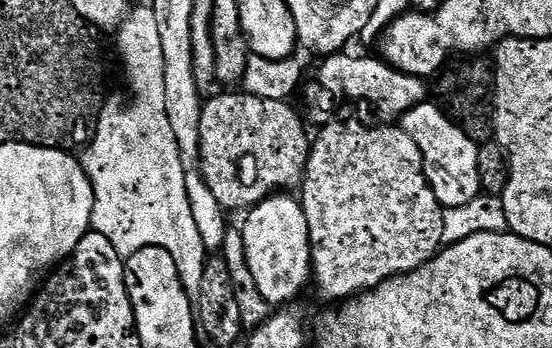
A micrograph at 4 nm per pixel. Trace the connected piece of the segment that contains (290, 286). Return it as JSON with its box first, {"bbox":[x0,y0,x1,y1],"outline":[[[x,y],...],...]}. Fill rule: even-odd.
{"bbox":[241,194,313,306],"outline":[[[272,194],[259,204],[254,205],[246,213],[247,221],[241,224],[245,238],[245,256],[249,258],[249,270],[253,270],[253,282],[257,282],[257,290],[265,294],[267,301],[273,306],[287,306],[303,292],[306,284],[313,280],[311,267],[311,234],[309,222],[305,218],[305,210],[298,199],[291,194]]]}

